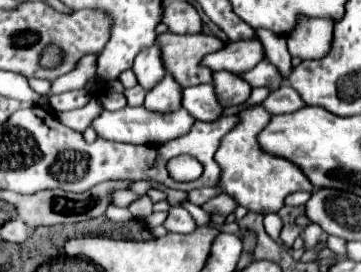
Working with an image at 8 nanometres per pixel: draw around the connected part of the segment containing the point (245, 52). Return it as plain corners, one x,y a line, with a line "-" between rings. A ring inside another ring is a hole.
228,41
222,51
210,53
206,55
206,59
202,59
204,67
210,67
212,71
234,71
244,73
250,71
258,61
262,61
264,55
264,47
260,41

